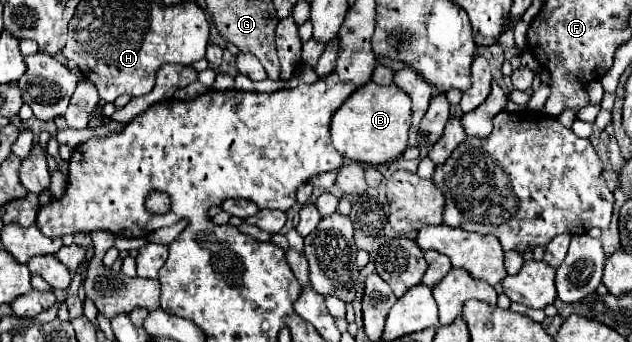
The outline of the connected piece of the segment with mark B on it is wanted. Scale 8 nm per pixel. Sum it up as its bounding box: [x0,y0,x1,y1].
[331,82,411,166]

